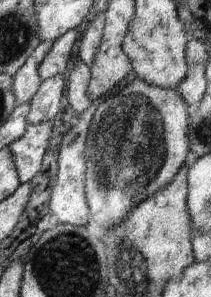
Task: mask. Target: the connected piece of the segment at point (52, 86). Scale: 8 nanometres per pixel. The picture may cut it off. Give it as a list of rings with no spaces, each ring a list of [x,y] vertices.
[[[63,75],[42,80],[40,89],[29,102],[30,113],[27,117],[27,124],[40,124],[55,119],[62,106],[62,91],[66,85],[64,82]]]

